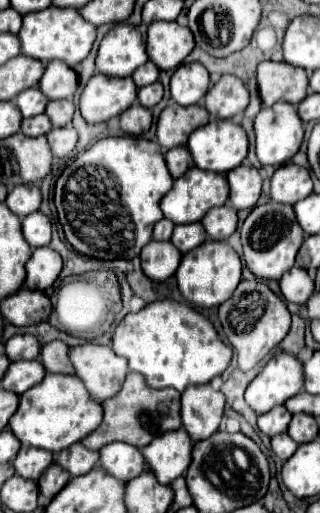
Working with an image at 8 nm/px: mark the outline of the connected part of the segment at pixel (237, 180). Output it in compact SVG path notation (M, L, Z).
M238 166L228 172L230 206L236 210L250 210L256 206L262 192L262 176L254 166Z

